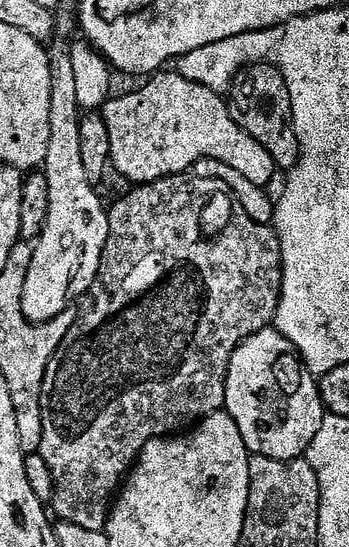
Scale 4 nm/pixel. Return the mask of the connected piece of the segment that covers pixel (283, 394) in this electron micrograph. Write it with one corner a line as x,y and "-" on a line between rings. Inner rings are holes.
273,326
248,336
231,354
225,379
224,411
235,418
235,426
239,426
239,434
243,434
243,442
253,456
266,456
276,460
304,457
309,451
309,443
313,441
315,434
319,434
319,426
327,415
318,381
301,361
293,343

